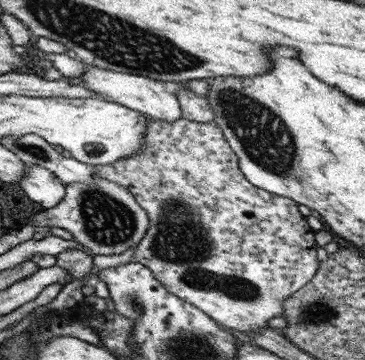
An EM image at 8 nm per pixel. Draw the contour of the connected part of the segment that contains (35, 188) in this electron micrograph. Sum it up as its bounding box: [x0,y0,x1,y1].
[20,165,66,209]

